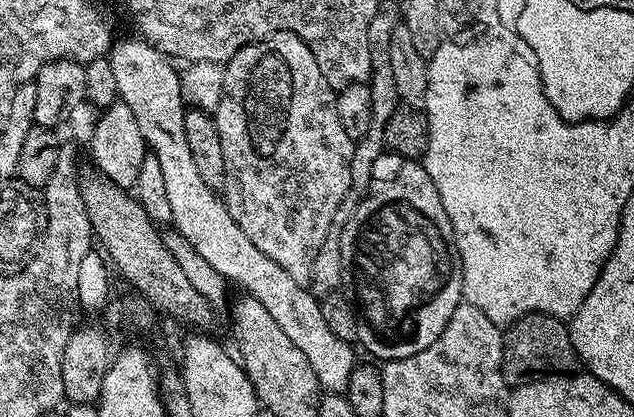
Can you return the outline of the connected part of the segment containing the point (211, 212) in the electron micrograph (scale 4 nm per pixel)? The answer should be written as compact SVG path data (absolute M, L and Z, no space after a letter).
M141 38L117 44L108 52L112 74L116 74L121 103L136 114L140 134L146 139L149 151L160 162L160 170L164 173L164 190L168 190L168 202L172 205L173 231L179 232L204 258L204 262L212 266L212 270L216 270L228 282L234 283L235 280L245 293L258 299L260 306L264 306L264 310L276 318L284 334L288 334L288 338L300 346L304 358L312 362L319 385L327 393L345 393L356 363L355 345L344 338L336 338L336 334L328 330L319 297L309 287L297 284L292 274L276 266L276 262L272 262L264 250L256 250L252 238L248 238L248 234L236 226L236 218L228 214L225 199L220 198L215 189L209 188L204 178L200 178L200 170L196 170L196 161L188 151L188 138L184 138L184 114L187 109L184 107L179 69L173 68L175 65L171 57Z

